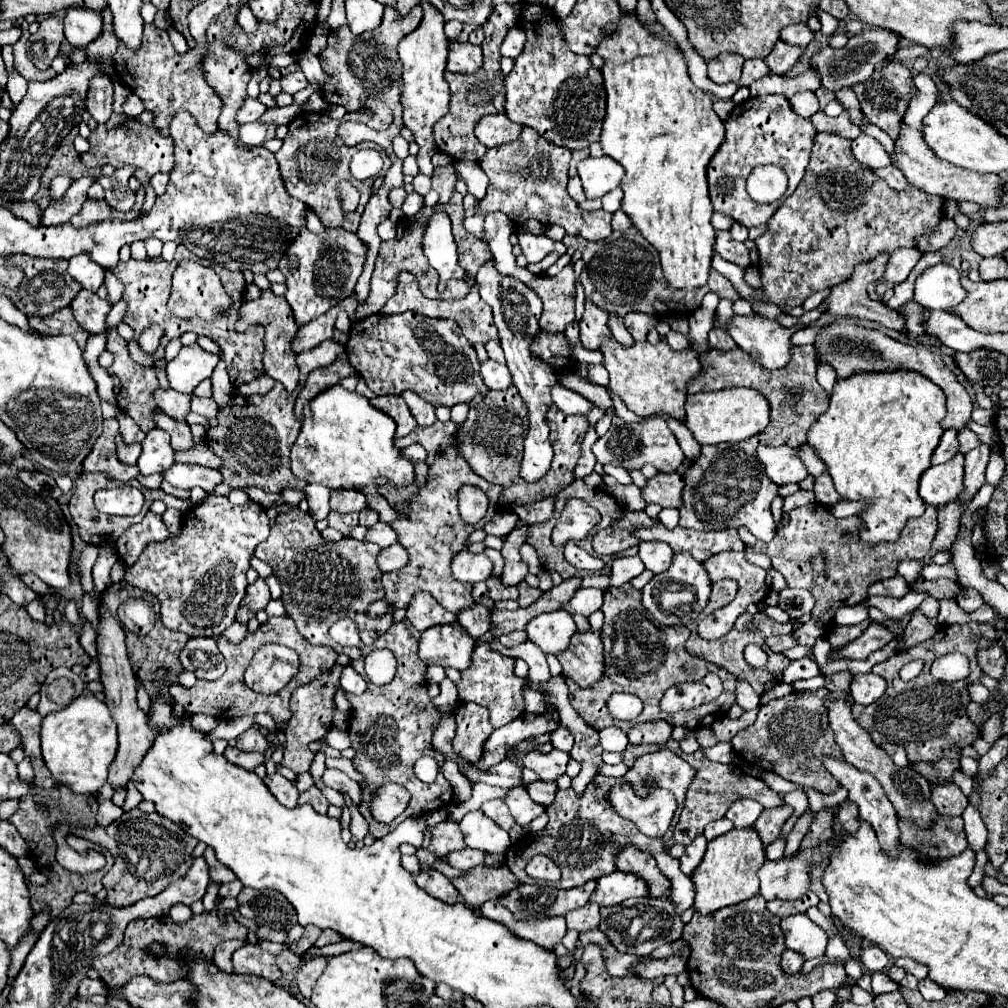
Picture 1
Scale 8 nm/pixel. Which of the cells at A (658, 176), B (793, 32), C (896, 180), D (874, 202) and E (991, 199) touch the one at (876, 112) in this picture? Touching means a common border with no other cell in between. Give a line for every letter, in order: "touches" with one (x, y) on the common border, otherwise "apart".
A: apart
B: apart
C: apart
D: apart
E: touches (899, 133)

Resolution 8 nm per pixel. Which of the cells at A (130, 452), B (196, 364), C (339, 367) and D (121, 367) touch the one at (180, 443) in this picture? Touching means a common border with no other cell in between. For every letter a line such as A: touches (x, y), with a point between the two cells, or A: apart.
A: apart
B: apart
C: apart
D: touches (154, 418)

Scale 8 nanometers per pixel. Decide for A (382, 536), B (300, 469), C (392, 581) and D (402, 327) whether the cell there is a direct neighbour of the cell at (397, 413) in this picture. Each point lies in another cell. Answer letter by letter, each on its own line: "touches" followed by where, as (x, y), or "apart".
A: apart
B: touches (385, 414)
C: touches (406, 434)
D: touches (388, 394)

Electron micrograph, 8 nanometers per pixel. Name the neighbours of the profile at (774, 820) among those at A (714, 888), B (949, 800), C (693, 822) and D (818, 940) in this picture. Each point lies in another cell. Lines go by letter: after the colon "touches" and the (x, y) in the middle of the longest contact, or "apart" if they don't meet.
A: touches (759, 836)
B: apart
C: touches (774, 807)
D: apart

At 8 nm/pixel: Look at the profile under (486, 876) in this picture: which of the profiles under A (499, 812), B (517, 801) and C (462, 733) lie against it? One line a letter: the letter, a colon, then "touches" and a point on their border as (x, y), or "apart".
A: apart
B: apart
C: apart

